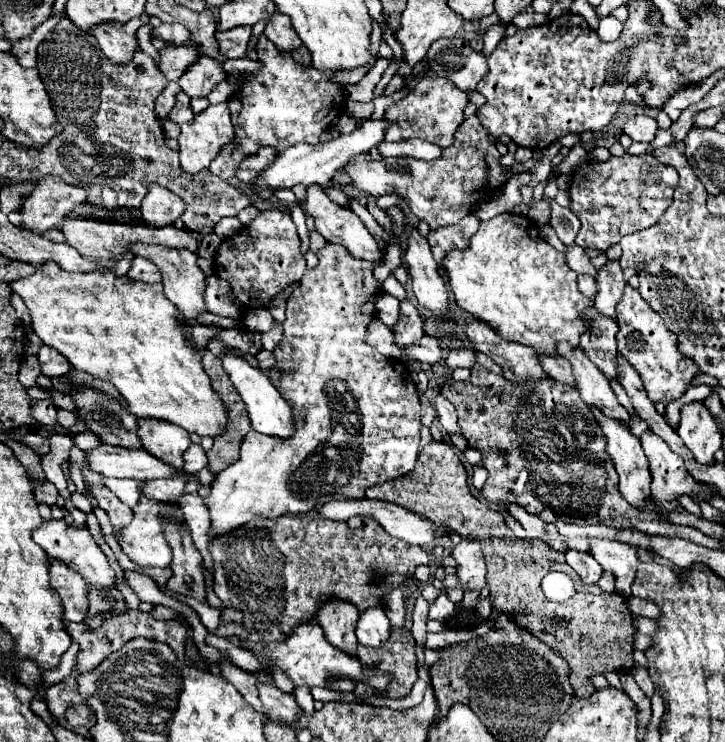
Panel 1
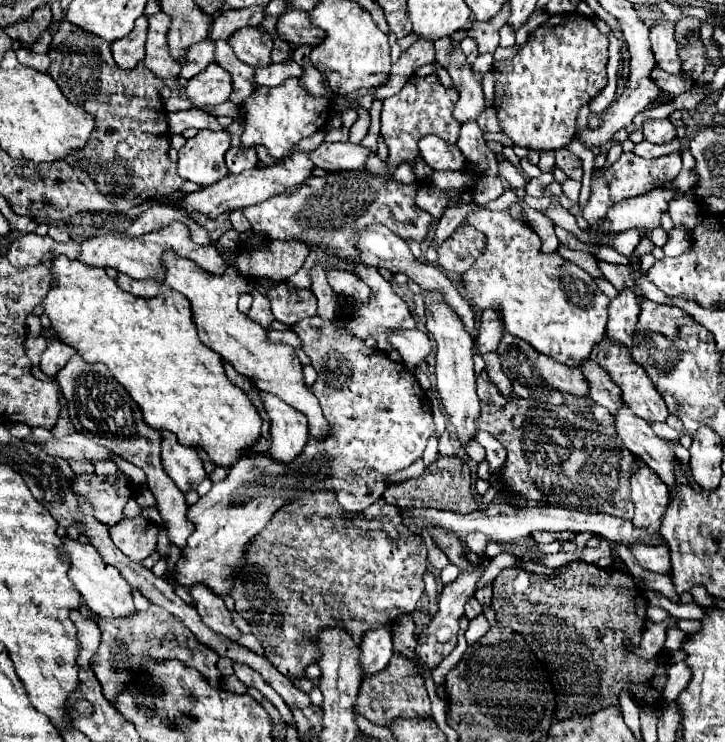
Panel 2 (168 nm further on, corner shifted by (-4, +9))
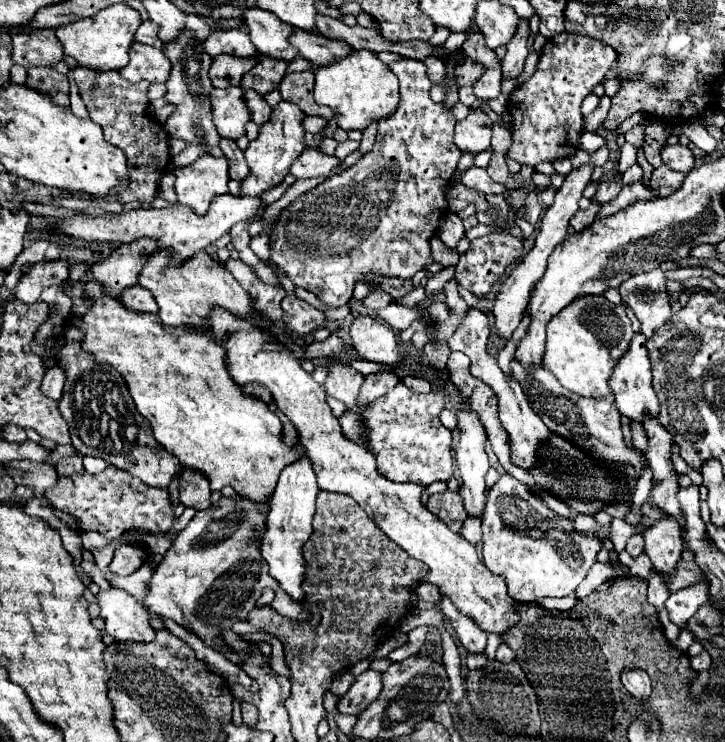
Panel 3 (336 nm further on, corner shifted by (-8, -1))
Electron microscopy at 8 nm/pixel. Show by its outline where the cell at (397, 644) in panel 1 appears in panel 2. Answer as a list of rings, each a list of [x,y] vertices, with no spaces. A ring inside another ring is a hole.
[[[402,658],[402,660],[404,662],[390,662],[386,666],[386,670],[364,680],[360,686],[354,710],[358,714],[366,716],[372,724],[388,726],[388,722],[392,718],[426,718],[426,716],[432,716],[430,698],[428,698],[428,692],[424,688],[424,680],[416,672],[416,664],[406,662],[406,658]]]

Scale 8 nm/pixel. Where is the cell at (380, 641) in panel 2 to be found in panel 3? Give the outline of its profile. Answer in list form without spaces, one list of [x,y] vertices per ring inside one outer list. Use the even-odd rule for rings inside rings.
[[[364,670],[356,676],[350,690],[344,694],[344,698],[338,704],[338,710],[344,714],[360,714],[368,704],[372,704],[382,690],[382,672],[378,670]]]

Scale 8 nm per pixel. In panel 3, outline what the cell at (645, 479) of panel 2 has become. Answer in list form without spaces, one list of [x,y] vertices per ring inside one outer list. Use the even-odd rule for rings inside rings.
[[[664,512],[664,516],[642,534],[642,538],[644,538],[644,552],[650,556],[654,570],[672,572],[684,548],[680,538],[680,524],[676,522],[676,518]]]

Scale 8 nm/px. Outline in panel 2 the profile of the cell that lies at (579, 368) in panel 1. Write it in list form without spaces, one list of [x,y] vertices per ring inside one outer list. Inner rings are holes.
[[[622,402],[622,408],[618,408],[618,414],[614,416],[618,436],[622,438],[624,446],[632,450],[638,458],[642,458],[668,486],[670,494],[676,494],[676,474],[672,474],[672,462],[676,458],[674,450],[662,442],[648,422],[634,416],[632,410]]]

